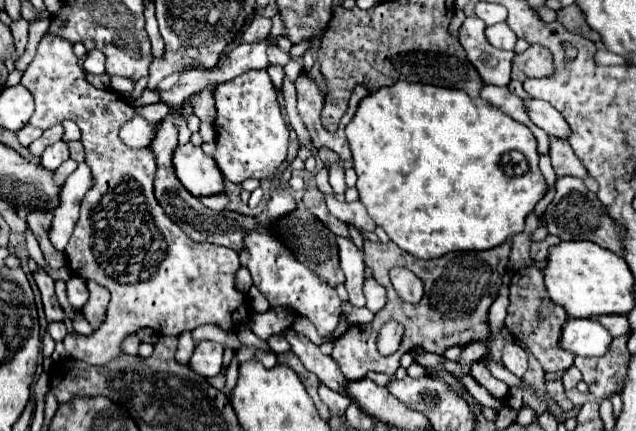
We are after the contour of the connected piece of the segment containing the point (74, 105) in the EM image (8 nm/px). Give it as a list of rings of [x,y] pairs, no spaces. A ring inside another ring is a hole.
[[[48,31],[38,45],[36,57],[24,71],[22,85],[36,99],[36,111],[30,117],[32,125],[42,127],[45,131],[56,123],[70,119],[80,127],[82,143],[86,149],[86,163],[90,165],[94,177],[94,187],[86,193],[82,201],[80,219],[68,241],[66,255],[72,273],[80,275],[86,281],[96,281],[108,287],[112,299],[110,299],[106,321],[94,331],[94,335],[90,337],[66,335],[64,347],[68,357],[80,359],[88,365],[106,365],[108,361],[112,361],[122,353],[120,345],[124,337],[144,327],[152,329],[158,335],[174,335],[174,337],[182,335],[184,331],[192,331],[204,323],[212,323],[226,333],[238,333],[240,327],[248,327],[254,335],[266,341],[270,335],[280,333],[292,325],[294,313],[290,313],[288,309],[270,309],[266,315],[252,313],[250,317],[250,305],[246,295],[242,295],[234,287],[234,273],[240,267],[236,251],[216,243],[190,241],[186,233],[182,233],[182,229],[162,213],[162,207],[154,199],[154,189],[152,189],[154,167],[156,167],[154,153],[150,149],[140,149],[140,151],[130,149],[118,137],[118,129],[126,123],[126,119],[134,117],[134,107],[118,93],[110,89],[96,89],[84,79],[84,71],[78,67],[78,57],[74,55],[72,43],[68,39],[52,35]]]

